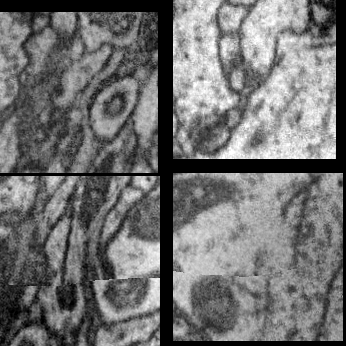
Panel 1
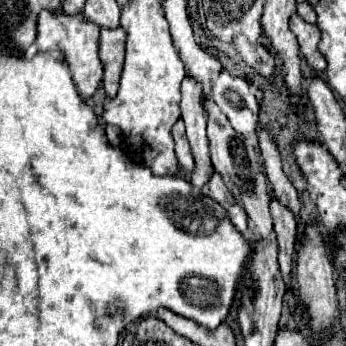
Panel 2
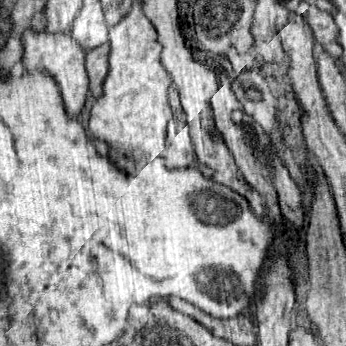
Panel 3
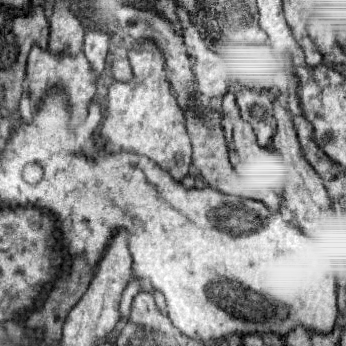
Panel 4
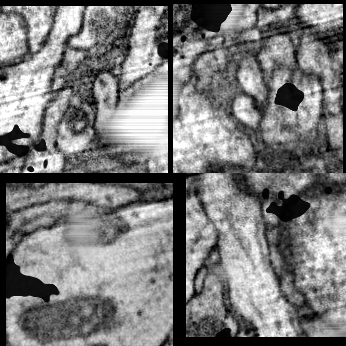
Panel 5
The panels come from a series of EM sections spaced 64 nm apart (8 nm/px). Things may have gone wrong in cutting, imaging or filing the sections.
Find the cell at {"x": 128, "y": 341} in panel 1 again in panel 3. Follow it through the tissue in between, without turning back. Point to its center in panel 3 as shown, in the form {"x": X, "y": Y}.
{"x": 240, "y": 332}

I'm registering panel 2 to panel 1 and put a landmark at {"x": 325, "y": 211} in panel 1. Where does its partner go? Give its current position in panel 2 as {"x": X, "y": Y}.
{"x": 28, "y": 216}

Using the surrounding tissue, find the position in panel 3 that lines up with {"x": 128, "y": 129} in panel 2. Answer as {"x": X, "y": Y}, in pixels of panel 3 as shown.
{"x": 116, "y": 139}

